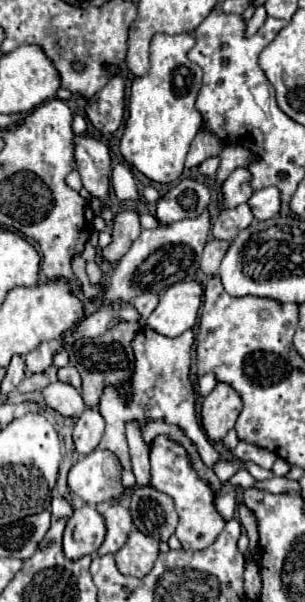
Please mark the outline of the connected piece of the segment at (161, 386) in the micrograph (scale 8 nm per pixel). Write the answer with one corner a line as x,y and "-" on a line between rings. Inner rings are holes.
141,327
137,335
133,337
133,353
135,353
135,369
129,377
129,383
121,383
121,387
105,387
99,399
99,413
103,415
107,427
103,433
103,439
99,443
99,449
113,451
121,465
125,469
131,469
129,465
129,449
125,441
125,421
139,421
141,429
151,419
163,419
167,423
179,425
185,435
197,445
201,459
207,467
211,467
219,453
213,449
211,441
207,439
205,431
199,425
197,411
195,411
195,391
193,383
189,379
191,371
191,347
195,341
195,333
189,329
179,337
165,337
149,327

